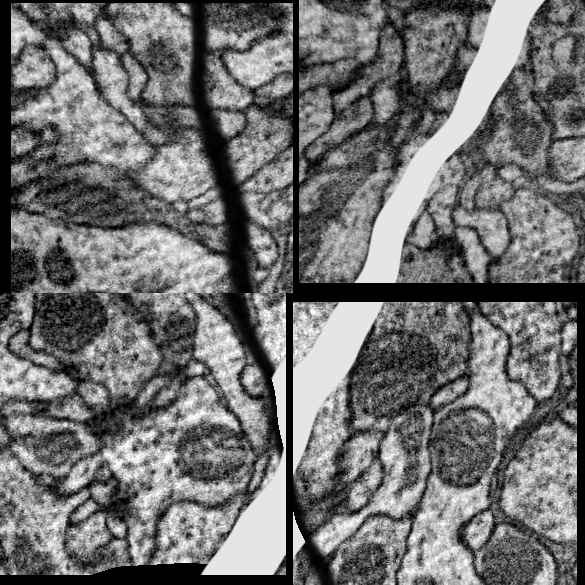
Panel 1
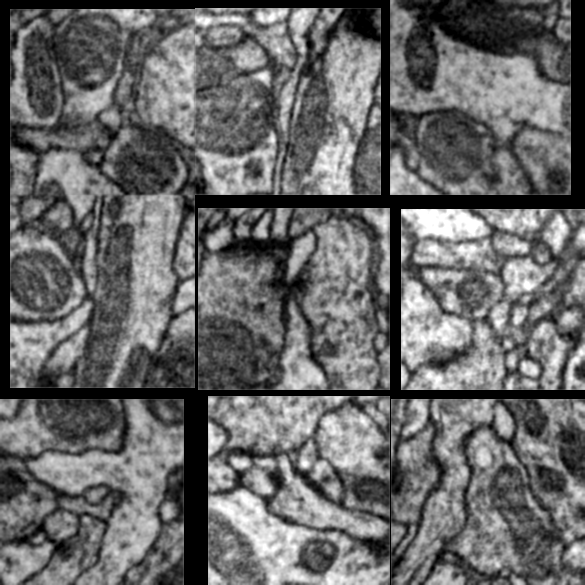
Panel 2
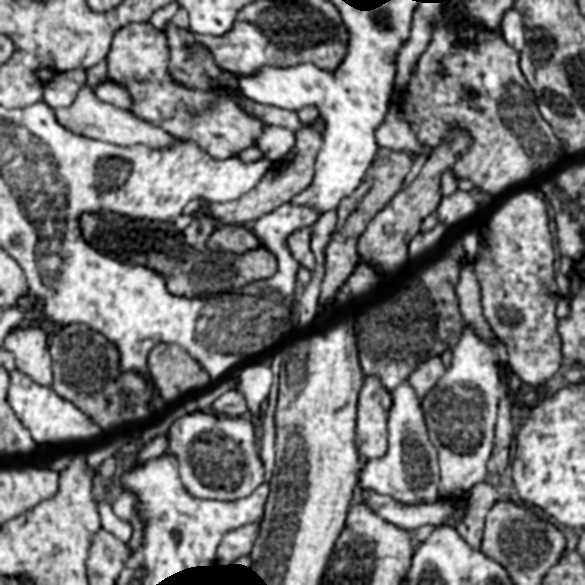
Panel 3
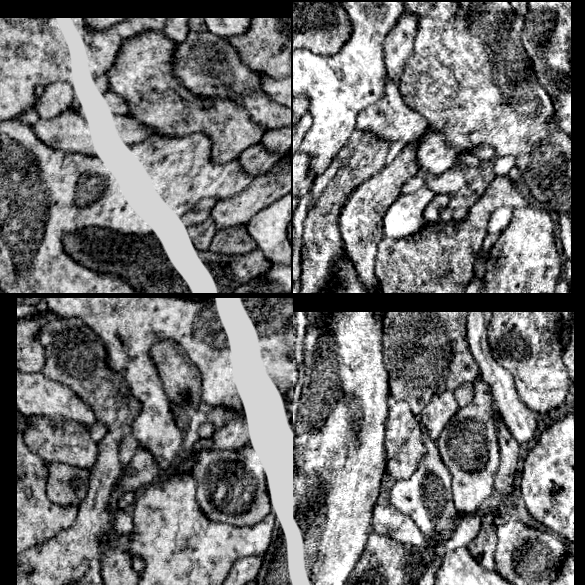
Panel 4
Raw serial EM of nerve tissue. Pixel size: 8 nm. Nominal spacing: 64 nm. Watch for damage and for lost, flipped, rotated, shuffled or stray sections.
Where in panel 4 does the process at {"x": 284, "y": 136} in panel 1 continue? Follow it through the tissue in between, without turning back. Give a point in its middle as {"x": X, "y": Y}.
{"x": 283, "y": 177}

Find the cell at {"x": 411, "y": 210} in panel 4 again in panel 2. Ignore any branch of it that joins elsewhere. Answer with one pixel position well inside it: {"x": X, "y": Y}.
{"x": 215, "y": 241}

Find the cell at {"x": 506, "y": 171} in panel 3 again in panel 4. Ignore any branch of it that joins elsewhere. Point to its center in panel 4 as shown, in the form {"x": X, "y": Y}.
{"x": 469, "y": 74}

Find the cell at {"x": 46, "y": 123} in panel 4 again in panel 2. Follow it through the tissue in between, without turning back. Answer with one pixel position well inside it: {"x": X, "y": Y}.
{"x": 297, "y": 500}

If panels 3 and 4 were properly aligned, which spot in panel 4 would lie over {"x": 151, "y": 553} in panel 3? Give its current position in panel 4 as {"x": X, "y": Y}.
{"x": 166, "y": 580}

